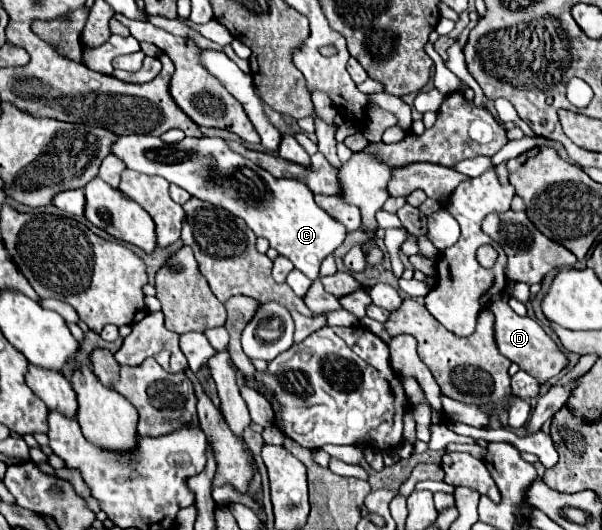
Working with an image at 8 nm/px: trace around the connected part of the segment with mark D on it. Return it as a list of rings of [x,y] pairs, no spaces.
[[[507,293],[495,295],[489,305],[489,311],[495,313],[495,341],[499,351],[511,359],[513,363],[517,363],[523,371],[527,371],[529,375],[537,377],[541,383],[549,381],[551,377],[555,377],[565,365],[567,365],[567,357],[557,349],[557,345],[553,343],[553,339],[543,331],[543,327],[533,321],[531,317],[519,317],[507,303]]]

